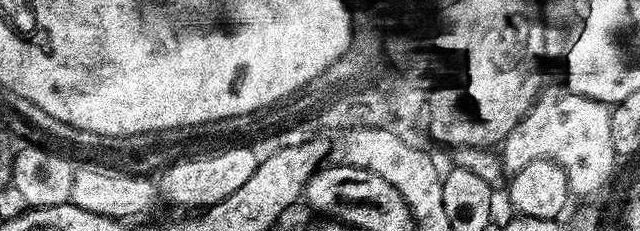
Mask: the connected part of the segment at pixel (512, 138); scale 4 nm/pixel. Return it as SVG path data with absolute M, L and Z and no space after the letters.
M557 82L543 89L532 108L510 130L498 155L503 161L505 173L514 174L535 160L553 160L568 179L568 190L573 197L595 197L596 191L607 182L616 168L618 157L610 138L611 107L594 98L576 94Z

